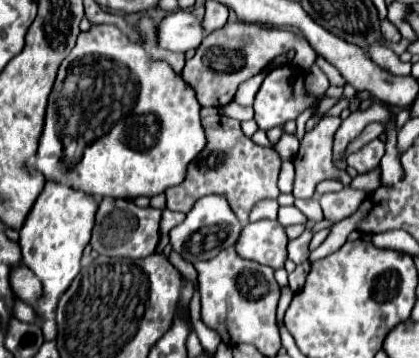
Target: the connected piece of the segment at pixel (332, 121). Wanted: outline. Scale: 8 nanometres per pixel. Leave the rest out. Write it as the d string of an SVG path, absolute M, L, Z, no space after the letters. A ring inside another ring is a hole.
M323 116L321 122L305 134L305 138L301 140L301 148L293 160L295 164L295 188L293 188L293 196L295 198L311 198L315 192L315 186L323 180L339 180L341 184L350 184L351 176L345 170L339 170L337 166L333 166L333 134L337 132L337 128L341 126L341 118L339 116Z

